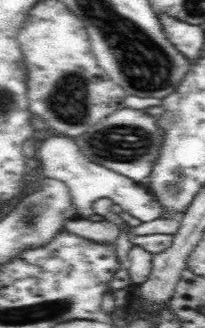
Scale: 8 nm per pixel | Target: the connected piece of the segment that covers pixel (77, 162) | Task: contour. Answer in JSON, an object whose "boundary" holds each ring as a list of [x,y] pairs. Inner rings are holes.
{"boundary":[[[47,136],[37,144],[37,159],[41,162],[41,174],[46,177],[56,178],[63,181],[71,192],[72,204],[77,208],[80,218],[94,218],[92,204],[100,198],[110,198],[115,205],[123,209],[122,212],[135,216],[141,222],[150,222],[163,216],[163,207],[160,202],[145,185],[145,182],[138,183],[122,174],[91,160],[87,160],[81,152],[81,148],[65,136]]]}

